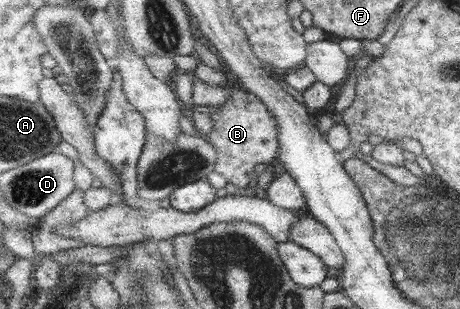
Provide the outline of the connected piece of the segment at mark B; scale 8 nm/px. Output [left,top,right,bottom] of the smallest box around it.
[206,88,279,192]

